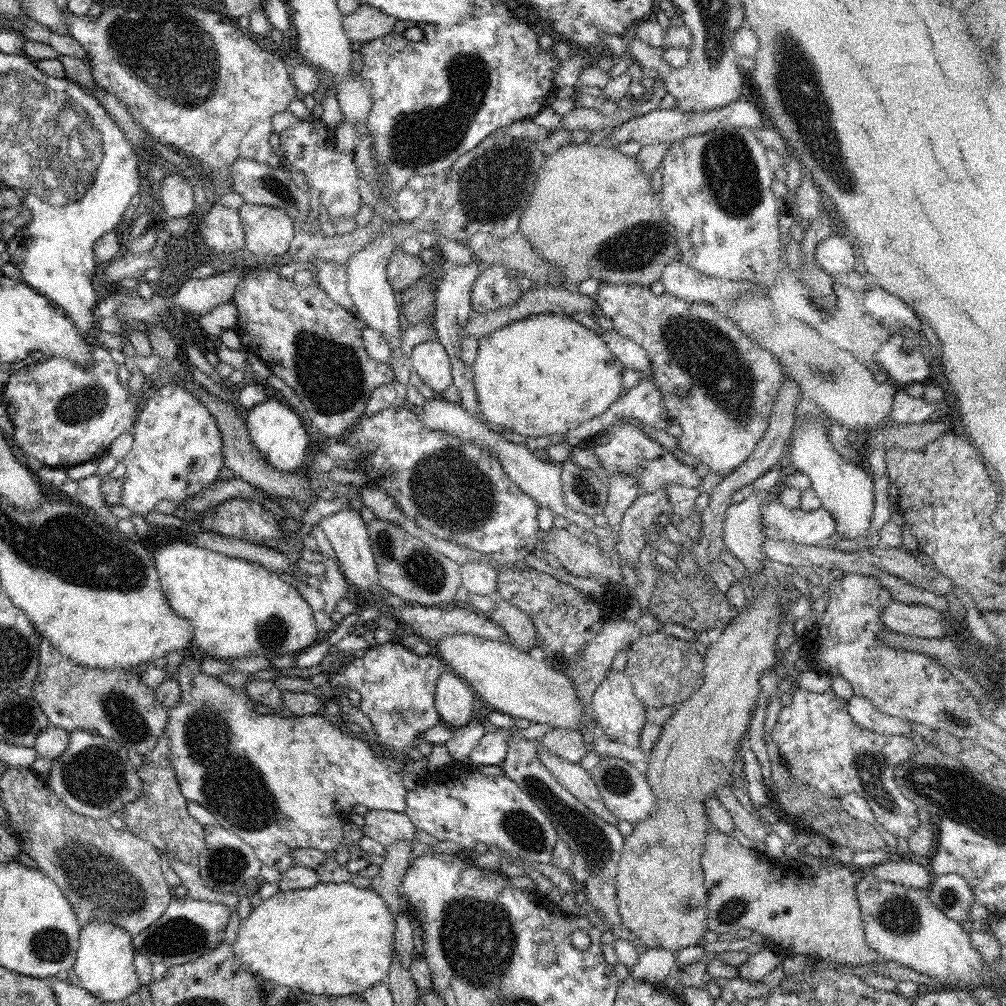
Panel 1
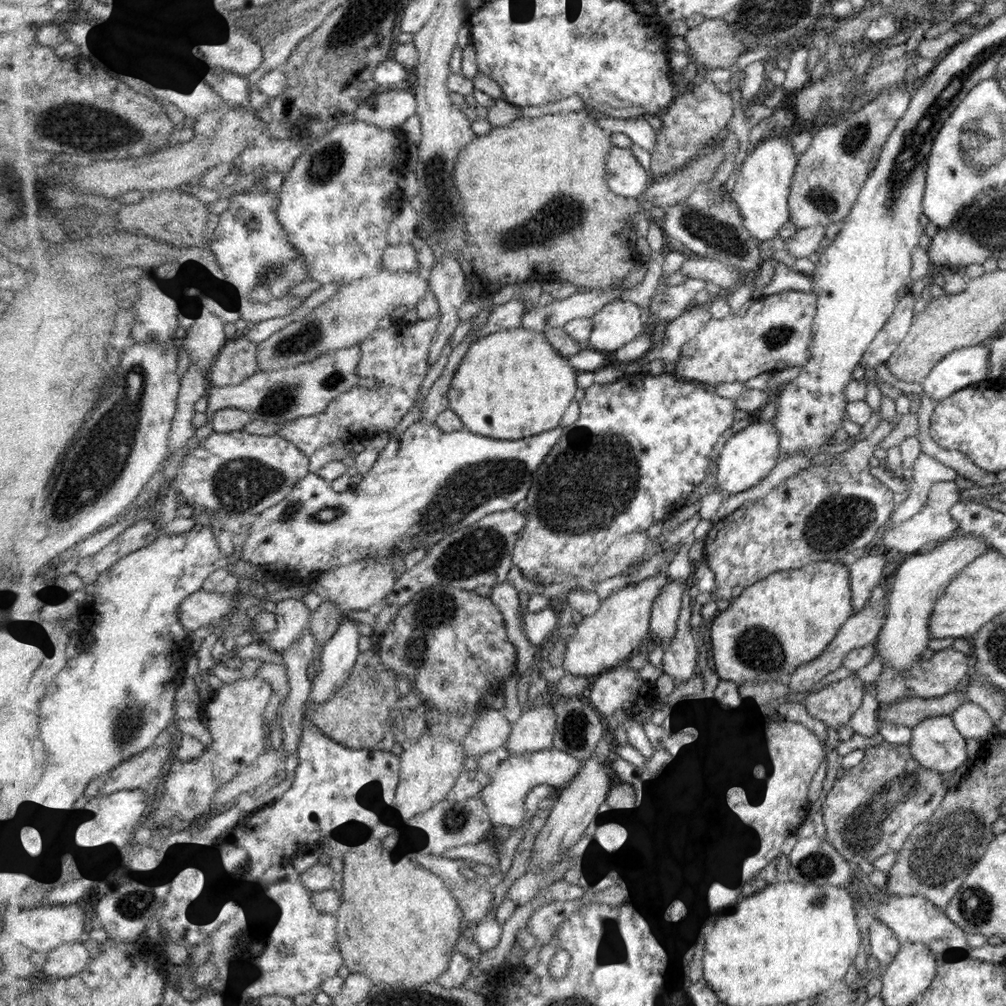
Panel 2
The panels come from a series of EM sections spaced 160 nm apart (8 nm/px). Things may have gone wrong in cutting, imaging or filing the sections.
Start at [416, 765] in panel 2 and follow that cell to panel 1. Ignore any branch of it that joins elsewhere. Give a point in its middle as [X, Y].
[618, 711]

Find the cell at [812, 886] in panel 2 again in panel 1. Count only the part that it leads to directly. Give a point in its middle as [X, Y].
[336, 939]

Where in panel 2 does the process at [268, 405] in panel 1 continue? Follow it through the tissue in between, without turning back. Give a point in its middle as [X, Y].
[749, 455]

